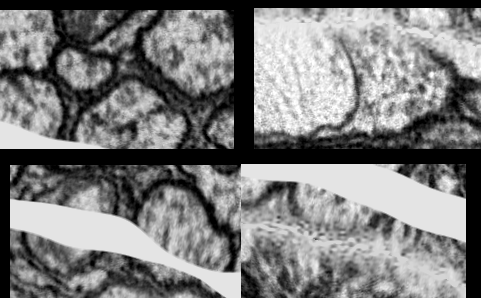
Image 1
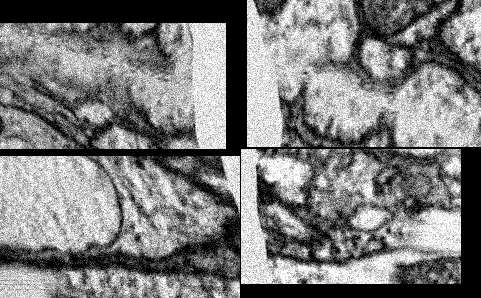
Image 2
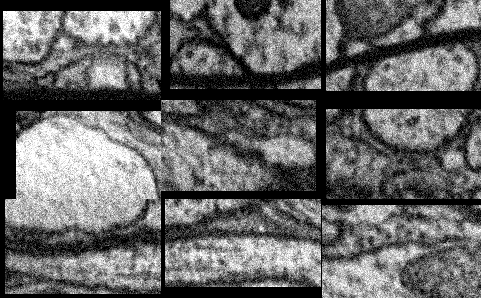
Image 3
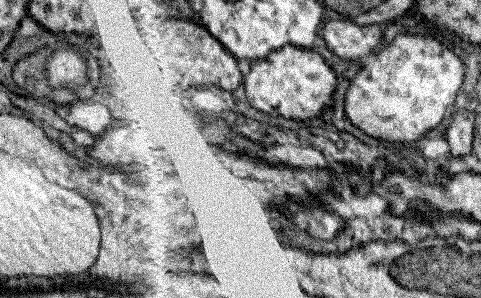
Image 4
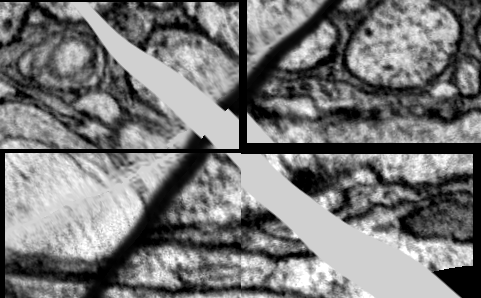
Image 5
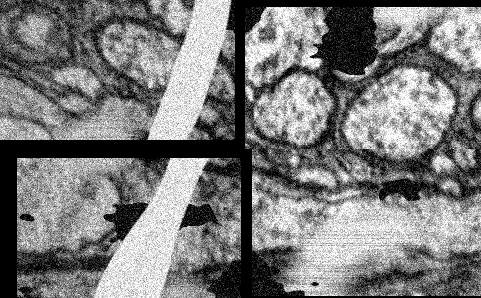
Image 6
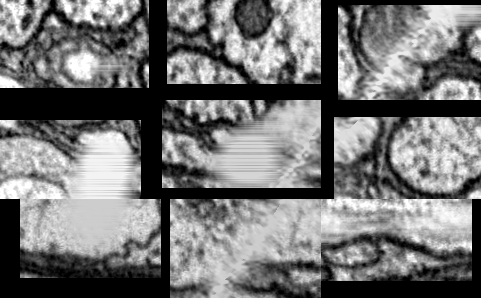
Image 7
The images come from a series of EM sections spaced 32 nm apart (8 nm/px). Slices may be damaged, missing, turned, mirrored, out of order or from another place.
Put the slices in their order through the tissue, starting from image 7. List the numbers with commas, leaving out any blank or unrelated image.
7, 6, 5, 4, 3, 2, 1

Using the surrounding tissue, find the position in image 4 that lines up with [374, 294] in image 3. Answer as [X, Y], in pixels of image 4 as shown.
[360, 287]

